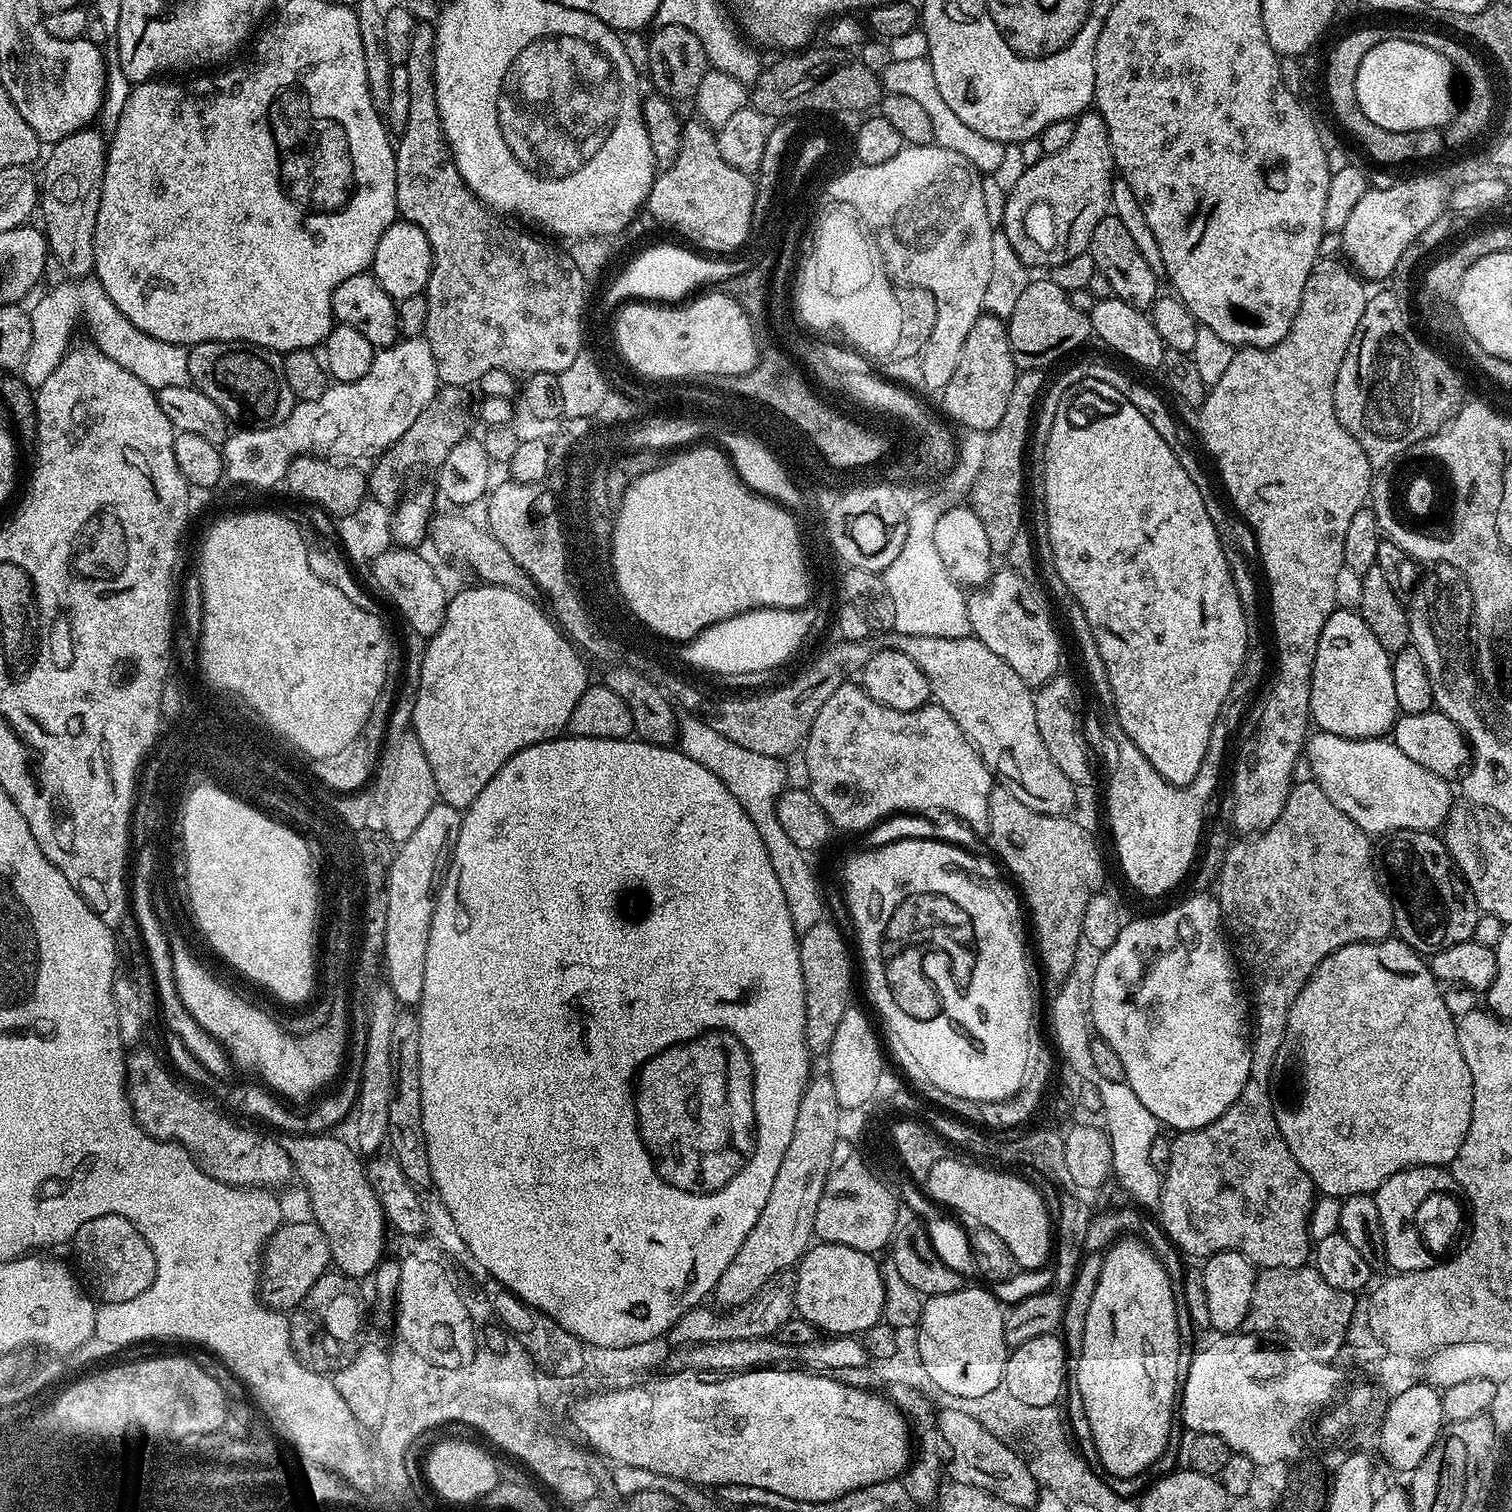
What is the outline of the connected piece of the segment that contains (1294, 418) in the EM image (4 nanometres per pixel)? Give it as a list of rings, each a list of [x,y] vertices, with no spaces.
[[[1321,258],[1317,260],[1316,265],[1312,268],[1312,276],[1306,282],[1306,290],[1304,291],[1304,297],[1300,303],[1300,309],[1298,314],[1294,318],[1292,323],[1292,329],[1286,334],[1286,338],[1282,338],[1282,342],[1278,342],[1272,348],[1242,348],[1236,351],[1234,354],[1234,362],[1230,362],[1230,367],[1227,368],[1226,374],[1222,374],[1222,378],[1218,378],[1218,382],[1211,385],[1207,389],[1207,396],[1204,399],[1204,403],[1198,408],[1198,413],[1200,413],[1200,436],[1204,439],[1204,444],[1208,447],[1208,452],[1212,455],[1212,460],[1216,463],[1216,468],[1220,471],[1220,480],[1224,483],[1224,488],[1228,491],[1228,496],[1232,499],[1232,504],[1234,507],[1240,511],[1240,516],[1245,520],[1246,523],[1252,527],[1252,532],[1256,535],[1256,548],[1260,551],[1260,560],[1264,563],[1264,572],[1268,575],[1268,600],[1272,603],[1272,632],[1276,635],[1276,681],[1272,684],[1272,689],[1268,692],[1268,697],[1264,700],[1264,709],[1260,712],[1260,717],[1256,720],[1256,729],[1252,732],[1252,737],[1245,742],[1240,748],[1240,753],[1236,756],[1236,773],[1232,776],[1232,824],[1234,827],[1240,831],[1240,834],[1259,834],[1265,832],[1268,827],[1270,827],[1278,818],[1278,814],[1282,814],[1282,806],[1286,806],[1286,798],[1292,793],[1294,787],[1294,779],[1292,780],[1292,775],[1296,772],[1296,759],[1301,759],[1302,753],[1306,748],[1306,741],[1310,736],[1310,717],[1312,711],[1310,710],[1310,686],[1312,685],[1312,667],[1314,666],[1314,654],[1318,654],[1318,638],[1322,634],[1322,626],[1326,626],[1326,622],[1330,618],[1330,614],[1336,611],[1338,605],[1336,603],[1336,595],[1334,594],[1334,589],[1338,583],[1338,570],[1345,568],[1344,566],[1344,555],[1342,554],[1342,546],[1346,542],[1346,529],[1350,527],[1350,522],[1354,518],[1354,514],[1358,514],[1358,510],[1365,507],[1369,503],[1370,495],[1368,496],[1368,491],[1372,488],[1372,475],[1374,475],[1374,469],[1372,463],[1366,458],[1366,454],[1362,450],[1362,446],[1358,446],[1358,442],[1354,442],[1354,438],[1349,432],[1342,426],[1342,422],[1338,422],[1338,414],[1334,410],[1334,382],[1338,378],[1338,366],[1342,366],[1342,358],[1346,358],[1346,350],[1350,350],[1350,342],[1354,338],[1354,330],[1358,330],[1358,322],[1362,322],[1362,314],[1366,310],[1370,299],[1370,292],[1367,292],[1365,281],[1361,279],[1359,275],[1343,259],[1340,258]]]

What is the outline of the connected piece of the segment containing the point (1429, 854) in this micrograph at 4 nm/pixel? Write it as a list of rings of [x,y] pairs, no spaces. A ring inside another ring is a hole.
[[[1390,832],[1379,841],[1374,852],[1376,877],[1384,885],[1394,910],[1394,932],[1399,939],[1406,941],[1414,951],[1421,954],[1435,954],[1455,944],[1472,939],[1474,926],[1478,926],[1481,910],[1474,894],[1469,892],[1452,855],[1436,832]]]

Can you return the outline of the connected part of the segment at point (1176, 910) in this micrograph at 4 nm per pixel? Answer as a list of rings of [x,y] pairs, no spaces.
[[[1192,894],[1189,900],[1160,912],[1157,916],[1144,916],[1141,920],[1132,920],[1123,925],[1114,938],[1114,946],[1100,953],[1100,961],[1094,972],[1093,994],[1089,1002],[1090,1024],[1095,1035],[1104,1040],[1114,1050],[1118,1062],[1124,1067],[1124,1080],[1138,1094],[1139,1101],[1154,1114],[1161,1125],[1169,1124],[1176,1132],[1189,1132],[1195,1128],[1206,1126],[1222,1115],[1242,1094],[1242,1086],[1250,1078],[1250,1062],[1252,1061],[1252,1036],[1250,1035],[1250,1004],[1240,993],[1240,984],[1236,981],[1238,960],[1230,947],[1226,935],[1224,917],[1220,915],[1220,902],[1212,894]]]

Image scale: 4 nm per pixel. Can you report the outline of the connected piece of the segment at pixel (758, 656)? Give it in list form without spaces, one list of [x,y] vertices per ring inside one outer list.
[[[810,604],[803,608],[752,609],[700,631],[694,639],[683,643],[680,656],[682,652],[686,663],[720,676],[756,672],[766,674],[766,671],[782,665],[799,650],[819,616],[818,610]]]

